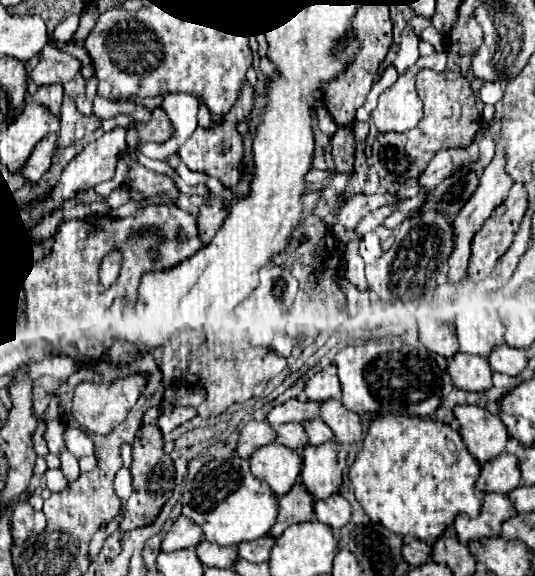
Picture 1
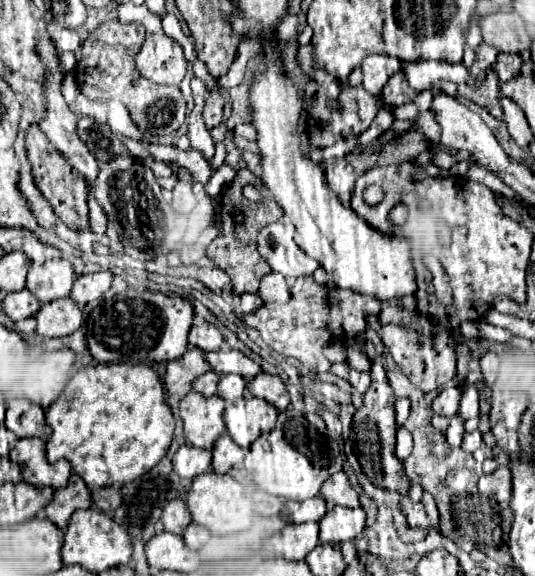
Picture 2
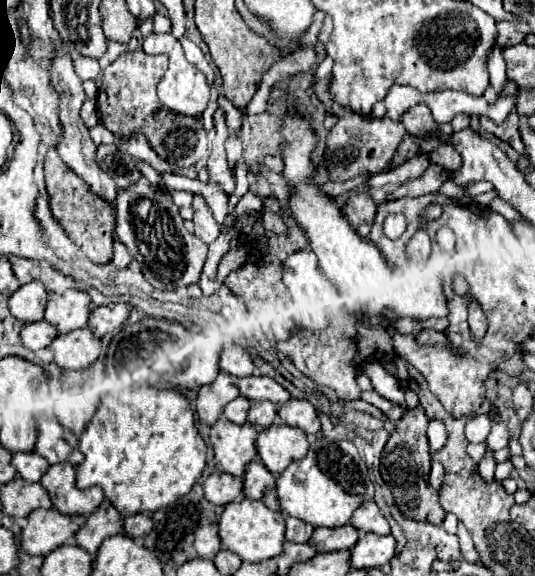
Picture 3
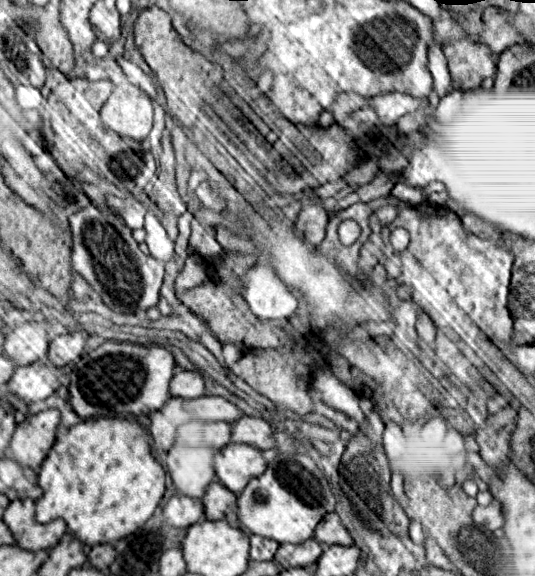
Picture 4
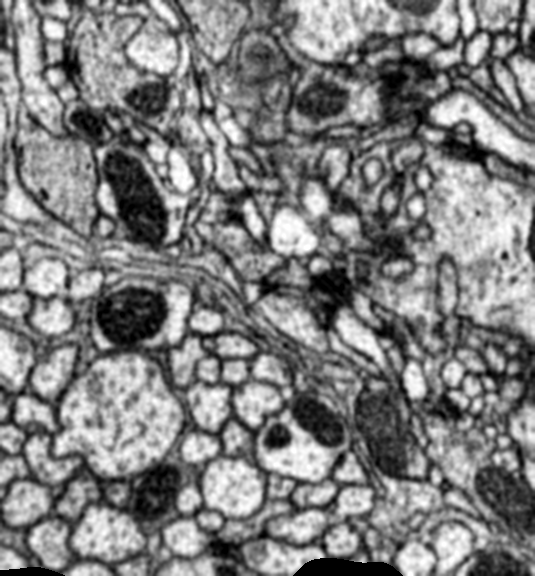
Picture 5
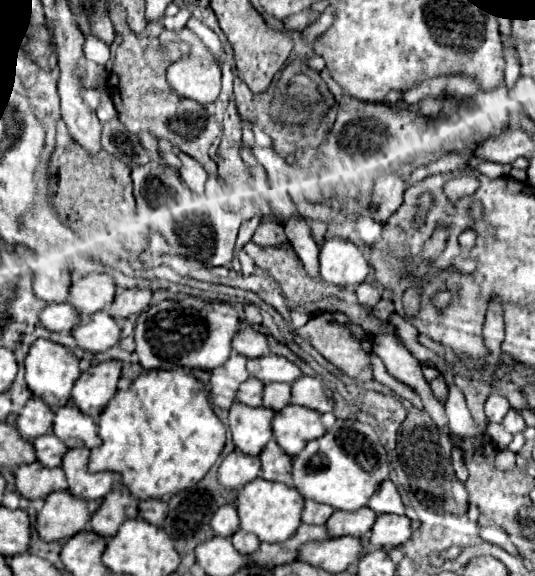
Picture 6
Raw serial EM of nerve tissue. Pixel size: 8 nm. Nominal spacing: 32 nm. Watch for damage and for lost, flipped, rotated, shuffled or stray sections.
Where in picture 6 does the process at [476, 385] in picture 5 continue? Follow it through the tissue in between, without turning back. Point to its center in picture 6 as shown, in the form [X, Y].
[513, 424]

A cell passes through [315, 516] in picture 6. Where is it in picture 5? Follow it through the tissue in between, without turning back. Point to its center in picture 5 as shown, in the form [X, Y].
[279, 488]

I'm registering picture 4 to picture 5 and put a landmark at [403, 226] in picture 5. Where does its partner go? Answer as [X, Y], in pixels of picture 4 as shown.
[380, 287]

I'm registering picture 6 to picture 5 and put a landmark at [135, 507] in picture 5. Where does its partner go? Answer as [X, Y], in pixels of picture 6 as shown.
[171, 525]

